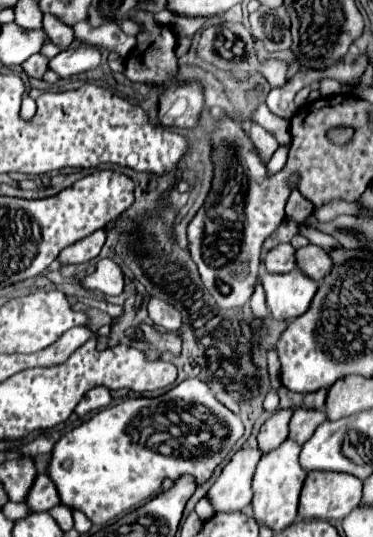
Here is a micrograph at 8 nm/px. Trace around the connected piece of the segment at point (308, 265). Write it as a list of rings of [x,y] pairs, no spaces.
[[[306,245],[296,249],[296,267],[310,279],[322,281],[324,275],[328,275],[328,271],[332,269],[332,261],[322,247]]]

